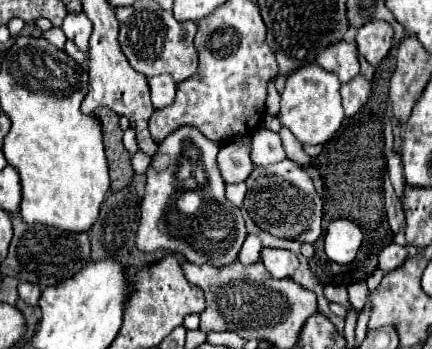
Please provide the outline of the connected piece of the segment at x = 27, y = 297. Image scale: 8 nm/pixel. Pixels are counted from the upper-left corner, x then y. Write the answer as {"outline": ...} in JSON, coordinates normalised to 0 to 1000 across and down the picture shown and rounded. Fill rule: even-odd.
{"outline":[[[56,808],[56,814],[42,819],[42,837],[46,837],[46,854],[60,871],[69,871],[74,883],[88,883],[88,865],[93,865],[93,825],[88,819],[74,819],[74,814]]]}

